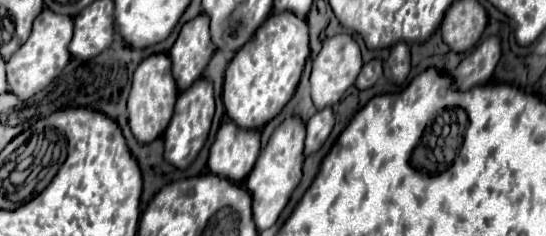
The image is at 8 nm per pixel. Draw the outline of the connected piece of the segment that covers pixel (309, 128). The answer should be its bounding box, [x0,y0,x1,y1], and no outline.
[305,107,335,157]

